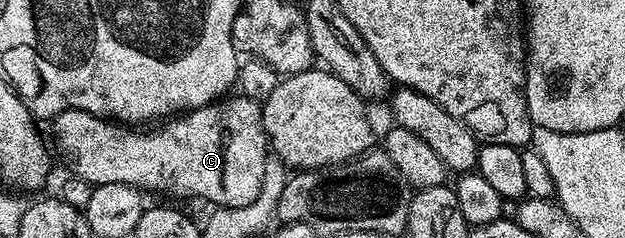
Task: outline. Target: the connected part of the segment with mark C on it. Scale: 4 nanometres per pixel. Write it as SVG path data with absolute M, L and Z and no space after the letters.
M227 96L225 99L175 116L163 124L166 125L163 129L154 129L151 133L133 133L130 130L133 128L125 124L75 109L55 115L52 125L52 145L56 150L57 160L59 157L66 164L65 172L69 176L84 179L89 185L128 183L147 194L171 193L174 197L207 197L212 203L211 206L224 209L239 209L252 203L252 199L260 195L260 183L264 180L264 163L268 156L268 142L262 122L262 106L250 97Z

